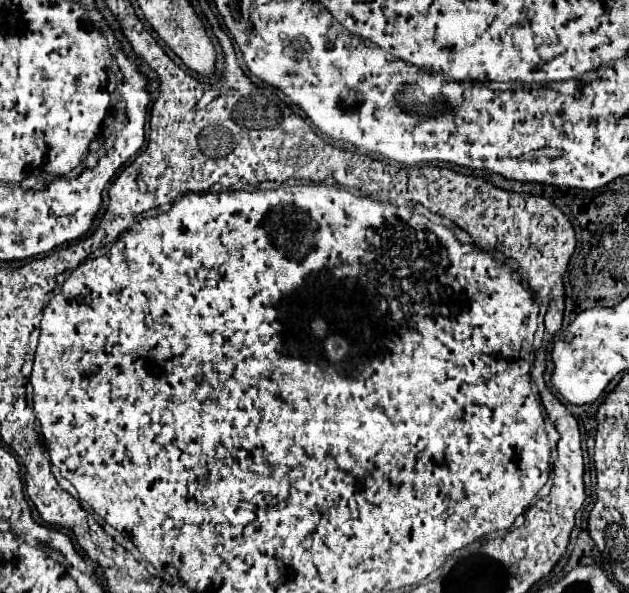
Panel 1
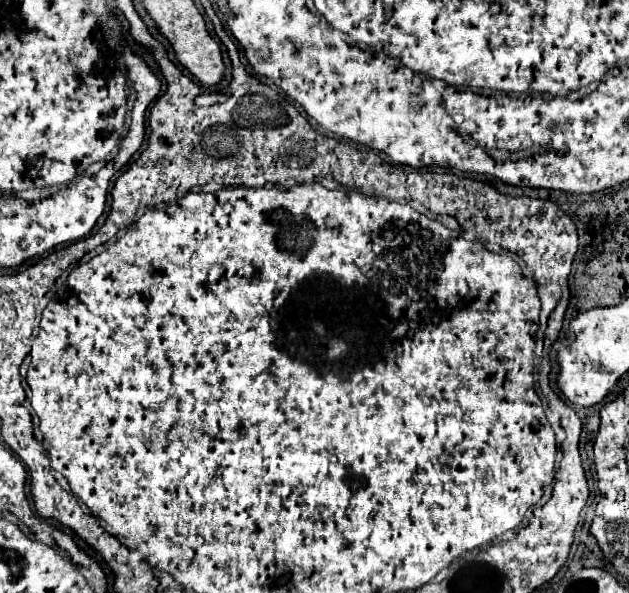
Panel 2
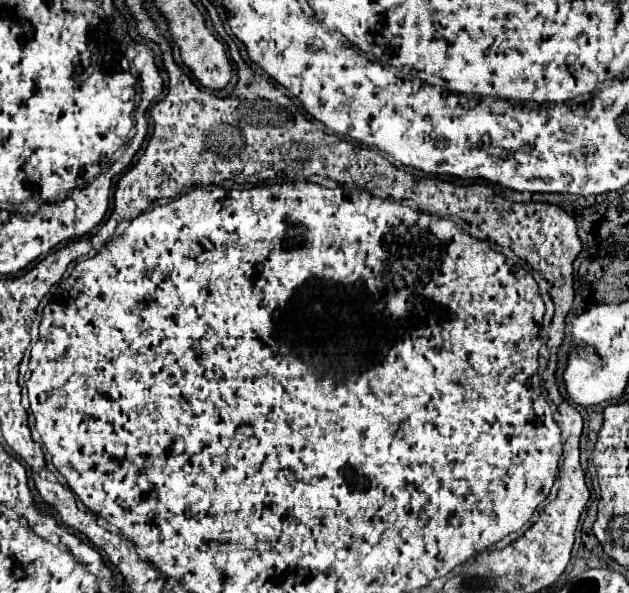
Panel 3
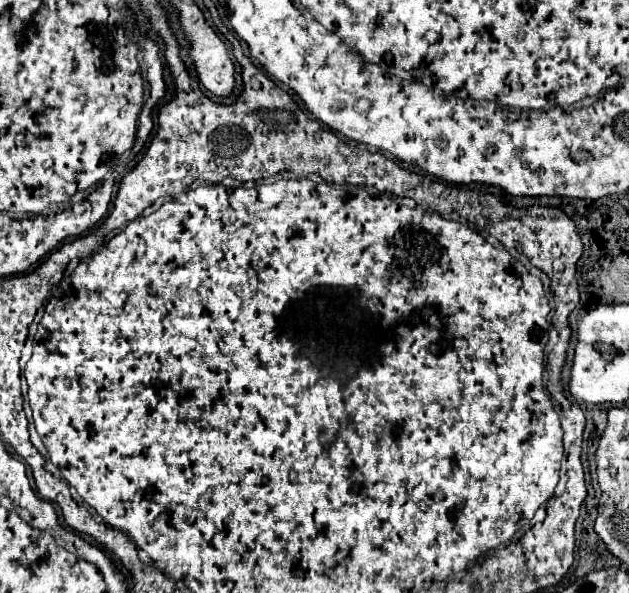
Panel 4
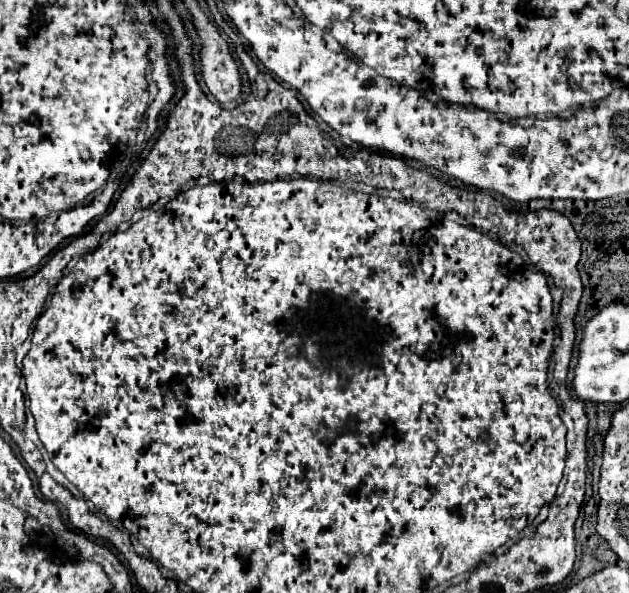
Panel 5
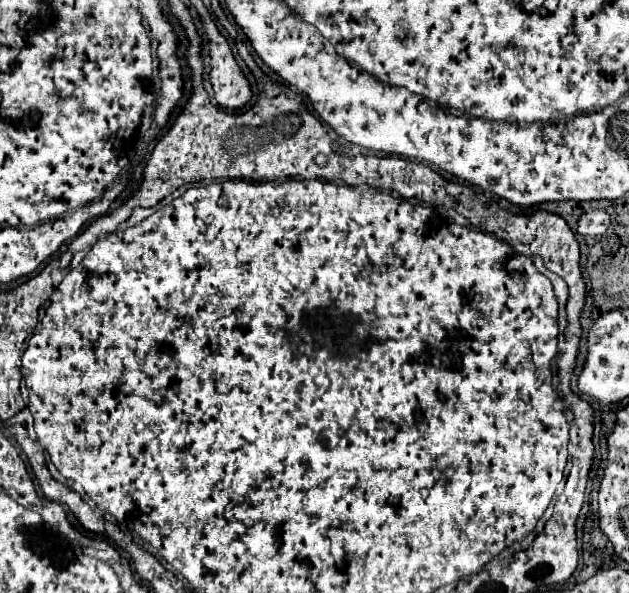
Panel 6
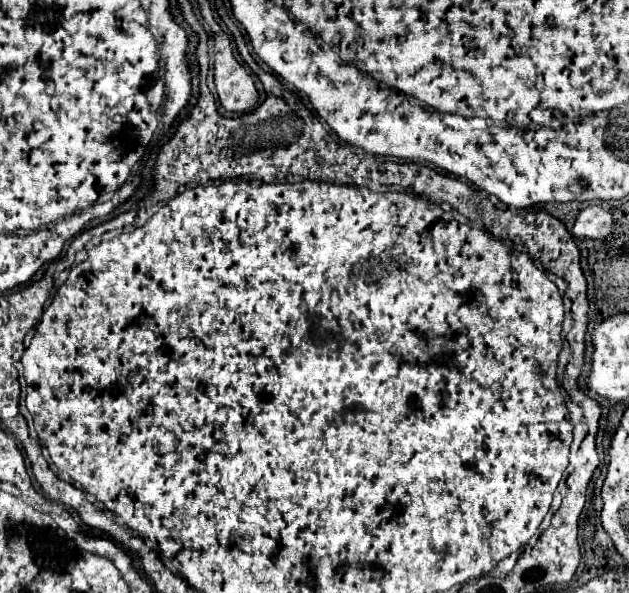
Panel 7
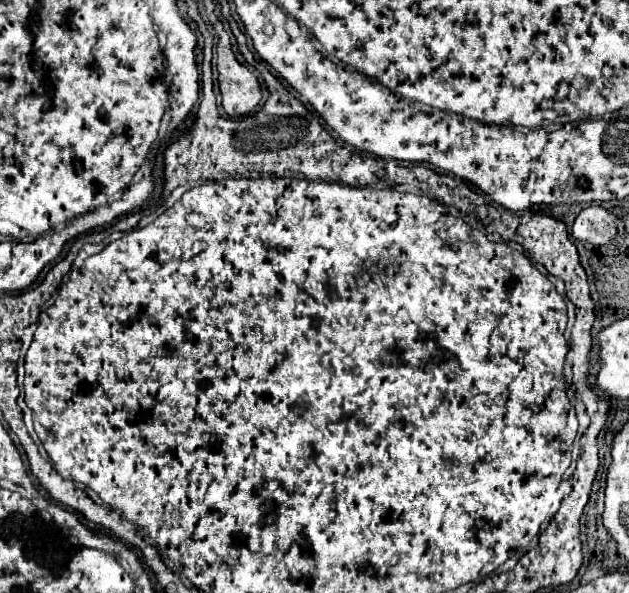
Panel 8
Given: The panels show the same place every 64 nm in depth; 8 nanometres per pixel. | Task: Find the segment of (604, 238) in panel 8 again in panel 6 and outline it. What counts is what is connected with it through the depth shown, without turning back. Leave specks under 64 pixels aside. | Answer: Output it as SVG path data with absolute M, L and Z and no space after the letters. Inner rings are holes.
M588 210L578 222L578 232L598 236L606 232L608 224L610 224L610 216L604 210Z

